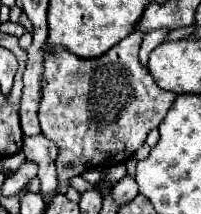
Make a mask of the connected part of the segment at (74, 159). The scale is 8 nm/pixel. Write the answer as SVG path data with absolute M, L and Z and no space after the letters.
M136 30L116 46L112 46L106 54L94 60L82 60L78 56L70 56L70 52L62 48L54 48L54 52L44 58L44 88L40 102L40 126L42 134L58 144L60 152L56 158L56 174L58 174L58 194L66 194L70 188L70 178L80 176L90 168L110 168L126 162L146 140L146 134L152 128L158 128L164 120L168 108L176 100L174 92L160 90L150 76L148 68L140 64L138 50L144 40L144 32Z

